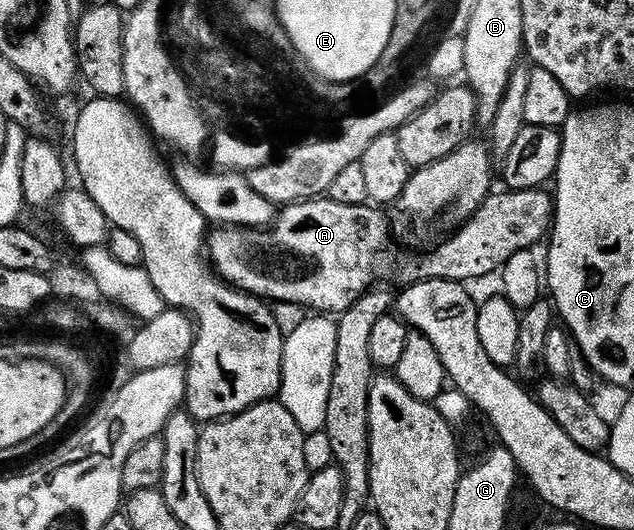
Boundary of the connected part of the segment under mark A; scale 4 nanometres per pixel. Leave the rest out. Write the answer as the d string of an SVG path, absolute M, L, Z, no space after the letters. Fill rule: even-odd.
M544 190L489 193L461 226L455 227L453 233L420 259L400 258L396 262L388 239L388 222L375 205L338 204L338 200L327 196L292 202L277 213L267 228L221 225L207 235L206 254L215 273L238 290L265 300L277 298L280 302L313 306L316 309L313 311L338 316L368 293L375 278L386 277L395 266L404 284L419 282L421 278L445 278L468 284L471 278L495 275L514 252L533 249L535 242L549 233L554 198ZM264 254L272 262L284 258L284 266L264 266Z

